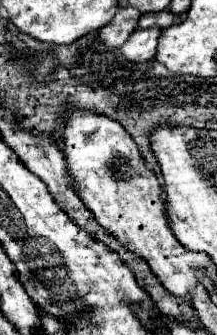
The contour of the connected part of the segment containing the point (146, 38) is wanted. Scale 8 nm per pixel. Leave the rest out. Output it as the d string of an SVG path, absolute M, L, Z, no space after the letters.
M136 29L128 41L120 47L122 55L132 63L146 63L156 55L156 43L160 37L160 29Z

